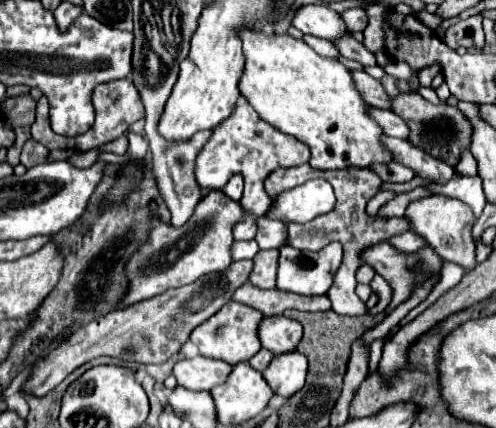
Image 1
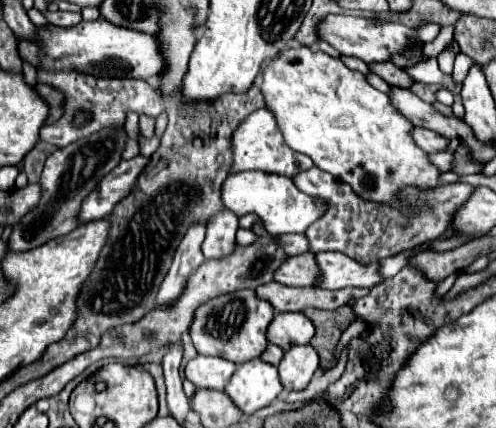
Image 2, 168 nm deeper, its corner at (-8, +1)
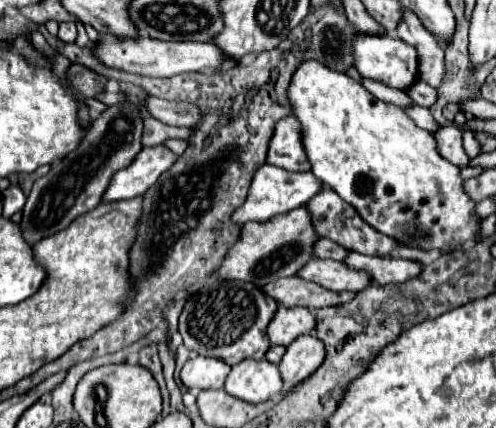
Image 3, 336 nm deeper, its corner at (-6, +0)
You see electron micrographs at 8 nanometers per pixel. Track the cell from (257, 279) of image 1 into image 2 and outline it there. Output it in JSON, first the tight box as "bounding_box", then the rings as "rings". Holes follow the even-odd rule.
{"bounding_box":[274,253,318,287],"rings":[[[302,253],[296,257],[286,257],[284,265],[276,269],[274,281],[288,287],[308,287],[316,281],[318,267],[312,253]]]}

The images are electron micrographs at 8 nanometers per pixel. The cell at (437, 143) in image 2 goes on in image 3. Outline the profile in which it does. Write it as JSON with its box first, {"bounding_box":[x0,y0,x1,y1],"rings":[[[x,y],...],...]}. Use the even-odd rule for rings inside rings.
{"bounding_box":[436,126,470,168],"rings":[[[444,126],[436,134],[436,142],[438,142],[438,152],[442,158],[450,160],[458,168],[468,168],[470,158],[466,156],[464,146],[462,146],[462,134],[464,134],[464,130],[460,130],[456,126]]]}

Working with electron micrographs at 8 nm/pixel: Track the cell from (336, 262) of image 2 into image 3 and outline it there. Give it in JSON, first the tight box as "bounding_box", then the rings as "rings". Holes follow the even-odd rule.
{"bounding_box":[344,252,422,284],"rings":[[[352,252],[344,260],[356,270],[366,270],[378,284],[400,284],[414,280],[422,274],[422,264],[418,260],[390,258],[390,256],[366,256]]]}

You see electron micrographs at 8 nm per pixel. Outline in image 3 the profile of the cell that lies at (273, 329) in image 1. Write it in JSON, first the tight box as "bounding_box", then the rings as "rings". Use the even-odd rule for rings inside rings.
{"bounding_box":[268,306,316,344],"rings":[[[280,306],[268,326],[268,338],[272,344],[292,344],[298,336],[310,334],[316,326],[316,316],[312,310],[302,306],[298,308],[284,308]]]}

